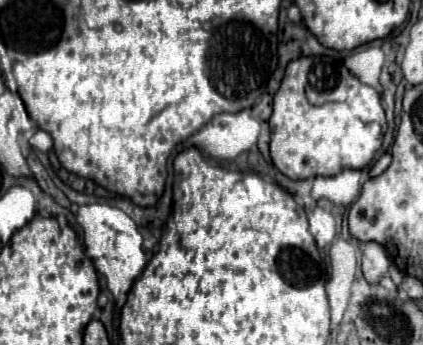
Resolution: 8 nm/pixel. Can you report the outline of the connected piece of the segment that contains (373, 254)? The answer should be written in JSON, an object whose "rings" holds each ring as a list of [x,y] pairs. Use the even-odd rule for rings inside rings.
{"rings":[[[367,242],[363,246],[363,266],[361,268],[363,268],[363,276],[369,284],[379,284],[381,276],[389,270],[389,266],[391,266],[391,260],[379,244]]]}

